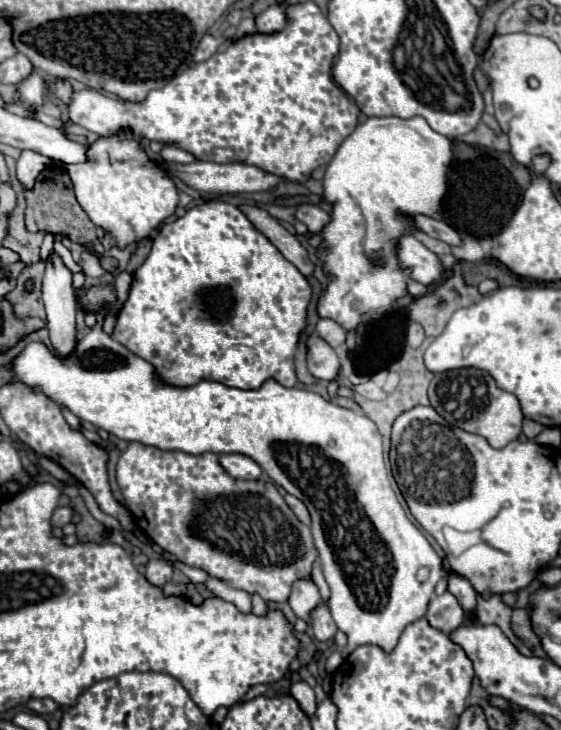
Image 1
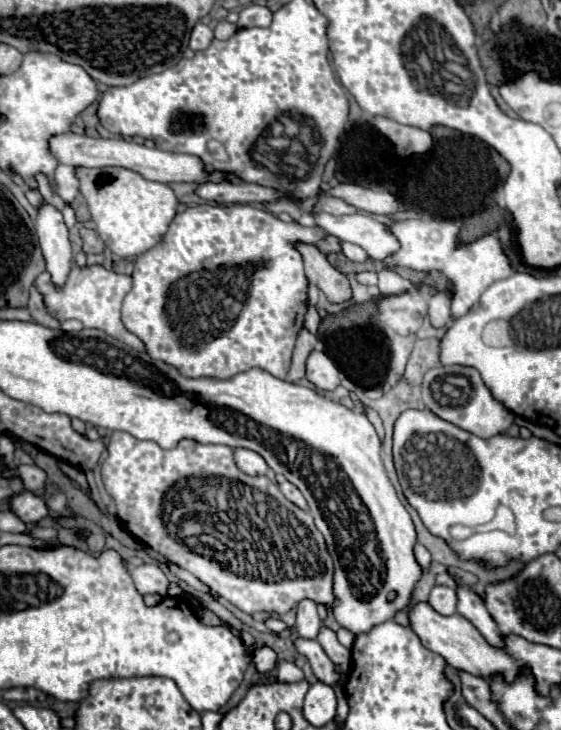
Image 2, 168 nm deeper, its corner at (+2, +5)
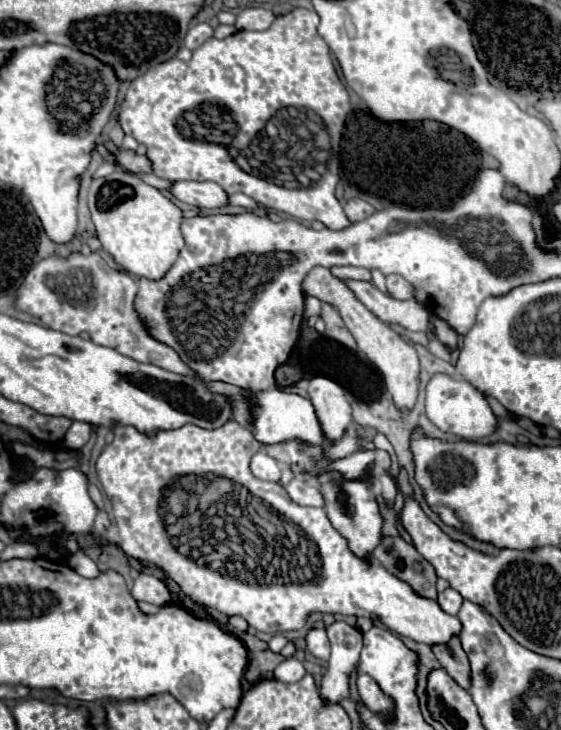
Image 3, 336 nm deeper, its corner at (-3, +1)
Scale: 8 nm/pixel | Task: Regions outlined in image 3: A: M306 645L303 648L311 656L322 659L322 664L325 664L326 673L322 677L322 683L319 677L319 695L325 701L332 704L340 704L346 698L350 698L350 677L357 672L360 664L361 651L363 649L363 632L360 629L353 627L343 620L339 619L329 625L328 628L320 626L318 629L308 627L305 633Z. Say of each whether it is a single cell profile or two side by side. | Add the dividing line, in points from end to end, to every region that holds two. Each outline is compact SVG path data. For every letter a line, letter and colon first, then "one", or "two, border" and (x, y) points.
A: two, border (326, 628), (326, 635), (330, 646), (330, 655), (326, 663)

